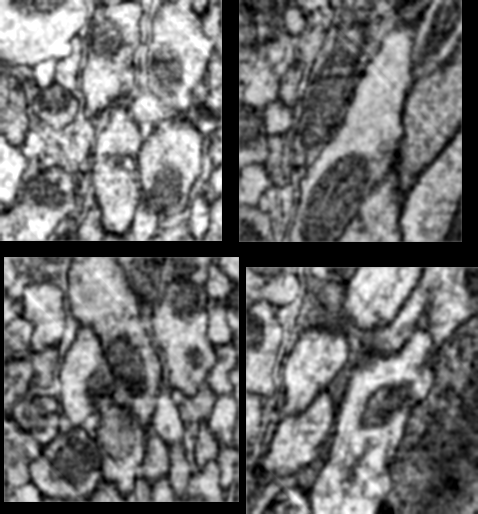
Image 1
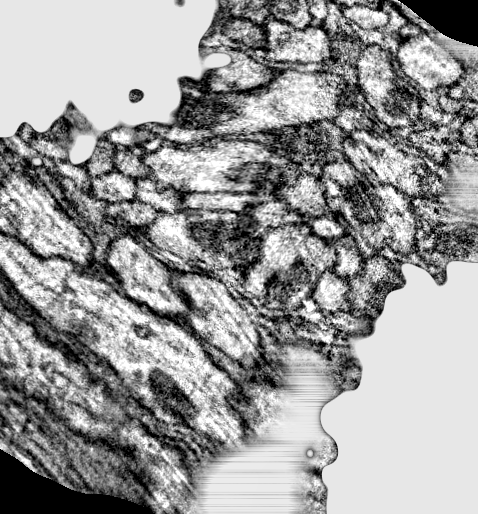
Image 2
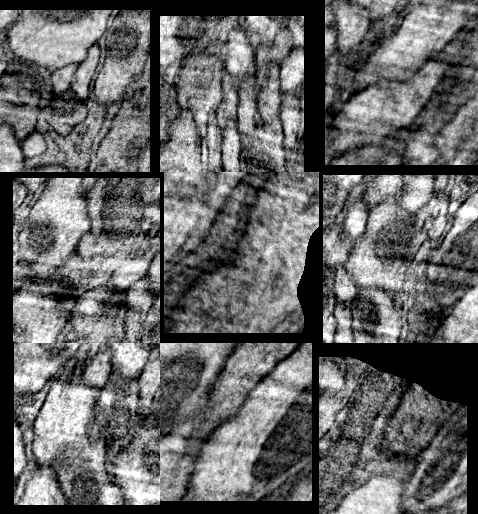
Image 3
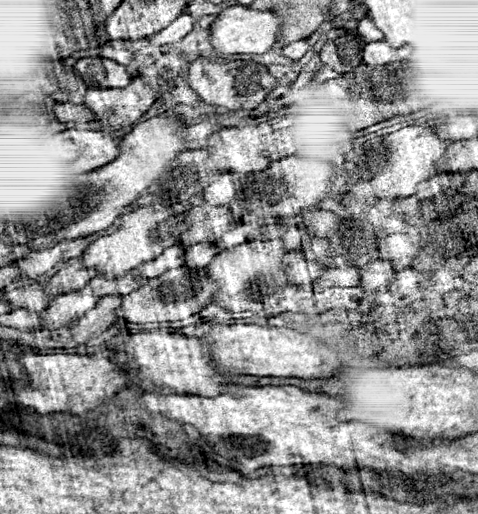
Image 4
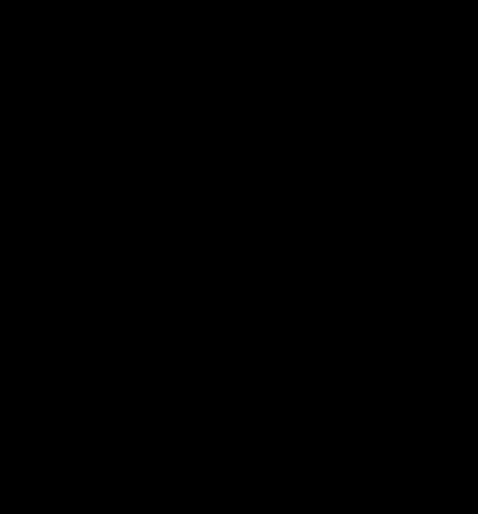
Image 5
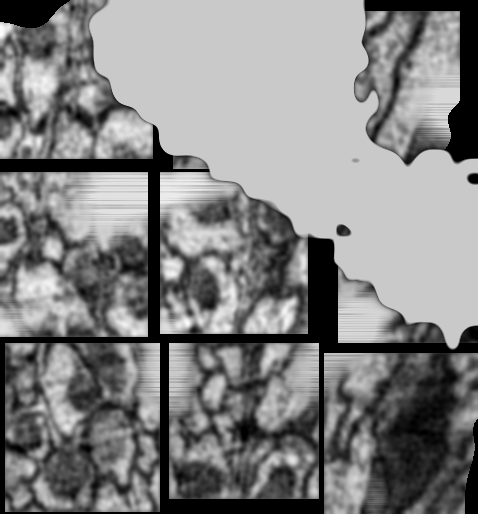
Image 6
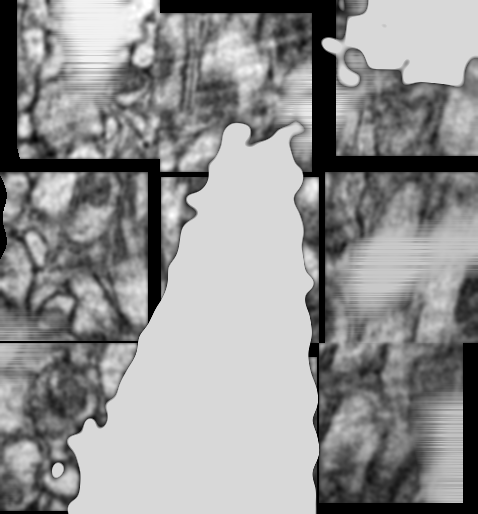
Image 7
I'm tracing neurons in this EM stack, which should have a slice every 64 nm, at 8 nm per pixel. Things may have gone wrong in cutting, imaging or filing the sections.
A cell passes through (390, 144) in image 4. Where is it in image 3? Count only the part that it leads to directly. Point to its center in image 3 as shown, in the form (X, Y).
(57, 221)

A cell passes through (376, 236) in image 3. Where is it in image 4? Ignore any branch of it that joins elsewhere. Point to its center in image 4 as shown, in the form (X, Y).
(251, 277)

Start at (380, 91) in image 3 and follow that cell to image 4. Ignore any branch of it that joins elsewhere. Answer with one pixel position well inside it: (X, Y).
(184, 364)

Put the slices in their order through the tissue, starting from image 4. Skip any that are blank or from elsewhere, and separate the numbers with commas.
4, 7, 2, 1, 6, 3

